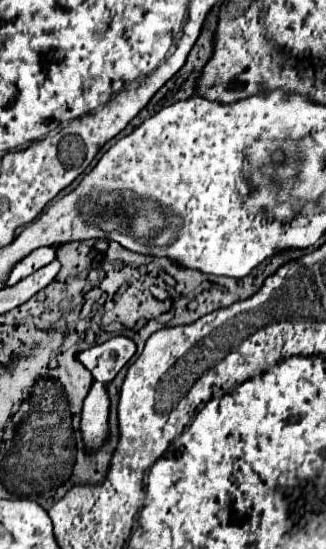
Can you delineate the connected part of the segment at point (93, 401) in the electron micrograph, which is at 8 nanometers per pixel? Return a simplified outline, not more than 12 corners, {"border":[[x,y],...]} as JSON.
{"border":[[95,382],[83,404],[83,440],[87,450],[107,438],[109,398]]}

